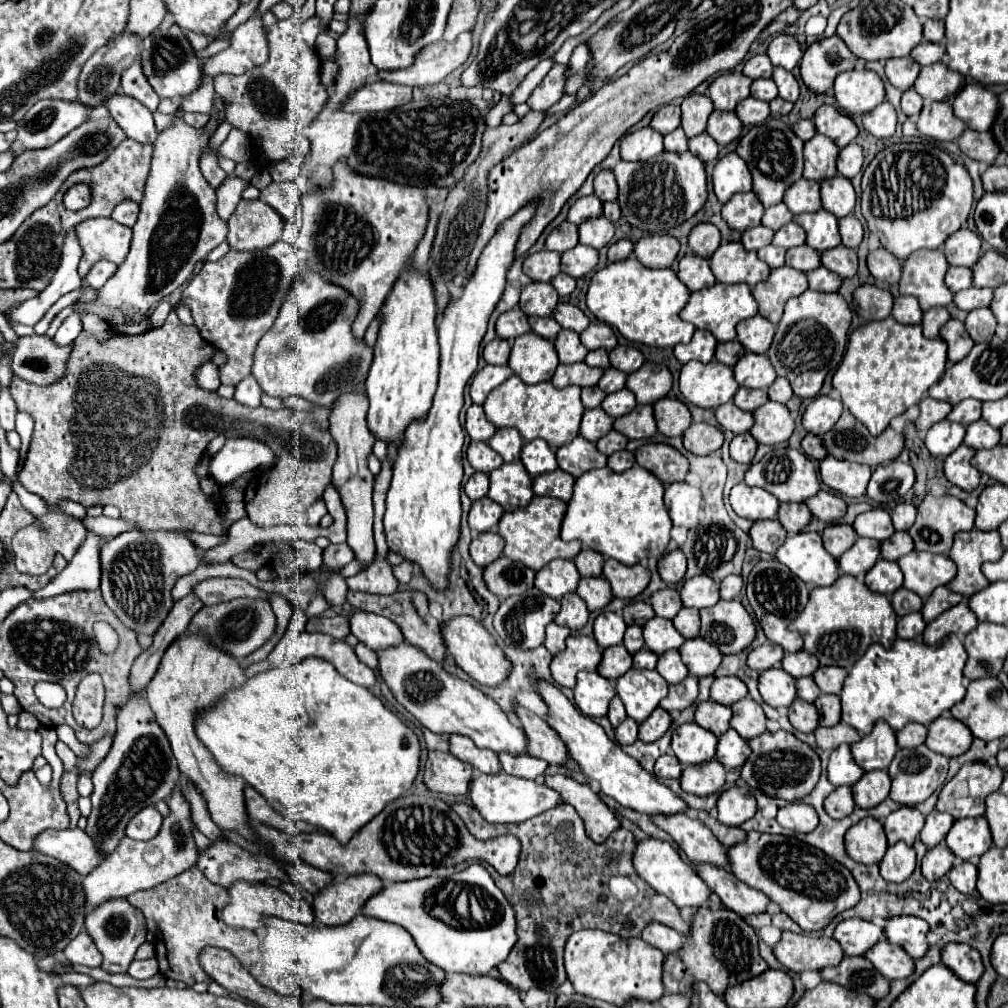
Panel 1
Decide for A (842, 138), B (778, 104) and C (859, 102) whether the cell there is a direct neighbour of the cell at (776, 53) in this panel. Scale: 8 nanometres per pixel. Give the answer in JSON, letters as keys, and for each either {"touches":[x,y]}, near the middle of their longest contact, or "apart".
{"A":"apart","B":"apart","C":"apart"}

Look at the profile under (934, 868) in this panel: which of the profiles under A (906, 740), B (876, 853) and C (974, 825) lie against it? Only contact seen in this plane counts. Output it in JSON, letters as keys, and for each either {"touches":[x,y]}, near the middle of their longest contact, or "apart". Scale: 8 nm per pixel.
{"A":"apart","B":"apart","C":{"touches":[950,849]}}

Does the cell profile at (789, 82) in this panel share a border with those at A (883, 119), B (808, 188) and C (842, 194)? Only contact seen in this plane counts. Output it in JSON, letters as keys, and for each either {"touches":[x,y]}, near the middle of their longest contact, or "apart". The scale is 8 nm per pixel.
{"A":"apart","B":"apart","C":"apart"}

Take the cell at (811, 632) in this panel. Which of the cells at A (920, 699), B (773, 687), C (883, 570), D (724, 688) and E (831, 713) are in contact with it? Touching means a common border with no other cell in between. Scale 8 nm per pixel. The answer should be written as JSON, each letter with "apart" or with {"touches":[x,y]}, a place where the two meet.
{"A":{"touches":[871,645]},"B":"apart","C":{"touches":[873,590]},"D":"apart","E":"apart"}

